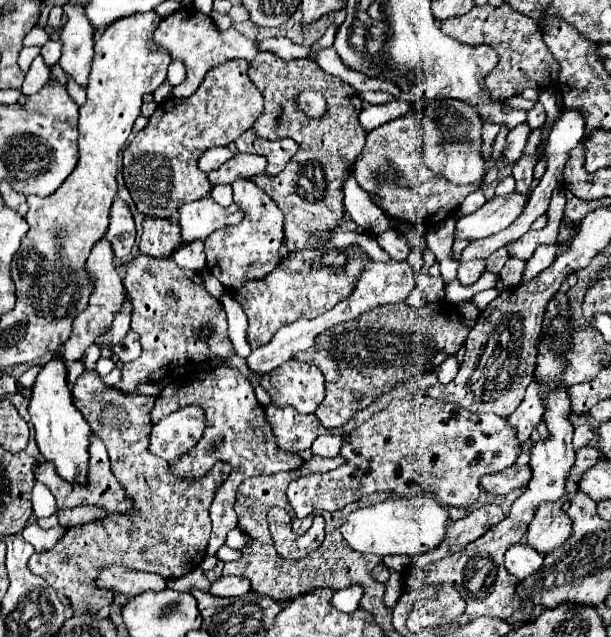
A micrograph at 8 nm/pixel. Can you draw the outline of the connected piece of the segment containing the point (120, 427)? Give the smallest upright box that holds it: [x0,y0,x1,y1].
[29,370,231,614]

